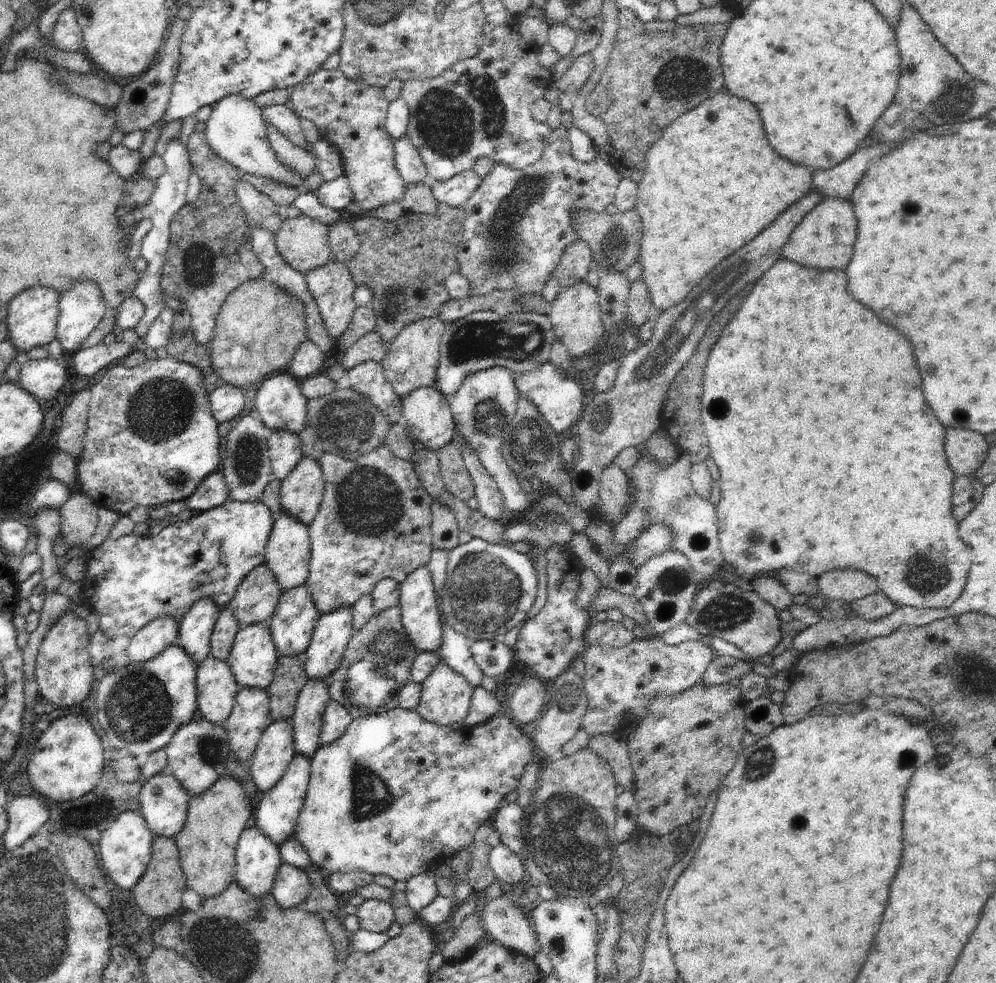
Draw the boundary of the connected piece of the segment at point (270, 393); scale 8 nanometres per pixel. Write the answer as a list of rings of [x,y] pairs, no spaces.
[[[276,373],[257,386],[255,414],[273,431],[298,435],[307,425],[307,402],[296,378]]]

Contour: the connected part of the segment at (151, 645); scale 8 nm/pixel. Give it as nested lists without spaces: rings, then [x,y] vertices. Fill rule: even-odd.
[[[158,616],[156,620],[151,620],[131,638],[131,644],[125,650],[128,657],[125,667],[154,660],[158,654],[175,644],[178,628],[179,622],[170,616]]]

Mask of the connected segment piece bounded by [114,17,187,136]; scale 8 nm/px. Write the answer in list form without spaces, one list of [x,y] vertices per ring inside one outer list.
[[[177,17],[168,28],[163,46],[158,52],[158,62],[146,70],[142,76],[123,86],[122,98],[120,98],[114,112],[116,114],[116,125],[122,130],[124,136],[137,130],[146,131],[164,116],[171,97],[171,88],[179,68],[180,45],[186,27],[187,21]]]

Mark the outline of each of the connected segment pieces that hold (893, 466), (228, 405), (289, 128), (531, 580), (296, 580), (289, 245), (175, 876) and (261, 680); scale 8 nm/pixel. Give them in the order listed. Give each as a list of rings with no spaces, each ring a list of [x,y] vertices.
[[[778,259],[772,268],[768,269],[768,272],[754,283],[752,292],[748,295],[748,298],[742,303],[740,312],[736,312],[736,316],[730,320],[730,324],[724,328],[720,340],[716,342],[716,346],[712,348],[710,356],[705,364],[703,374],[703,396],[700,400],[701,419],[705,428],[705,433],[708,439],[710,457],[716,463],[716,466],[720,468],[720,486],[721,486],[721,499],[720,502],[715,505],[716,514],[718,516],[718,538],[720,540],[720,548],[725,558],[725,565],[728,568],[734,568],[734,576],[740,583],[746,584],[747,582],[761,577],[764,575],[773,575],[783,568],[794,570],[798,574],[809,573],[812,576],[818,578],[827,572],[832,570],[846,570],[851,568],[852,570],[859,570],[870,574],[876,578],[879,591],[884,592],[897,607],[916,607],[919,609],[940,609],[948,608],[952,606],[956,599],[962,594],[964,586],[967,586],[968,576],[972,564],[972,550],[960,540],[958,536],[958,522],[954,520],[952,516],[952,504],[950,504],[953,491],[953,482],[957,479],[957,475],[950,468],[950,464],[947,459],[945,451],[945,434],[946,428],[940,424],[940,420],[936,418],[936,414],[932,412],[932,408],[926,404],[924,400],[924,390],[922,390],[922,376],[916,368],[916,358],[914,358],[914,352],[912,352],[912,346],[908,342],[908,338],[904,334],[900,334],[896,328],[892,326],[886,326],[880,322],[880,318],[868,310],[864,304],[856,302],[850,292],[848,292],[848,276],[846,272],[840,272],[840,270],[818,270],[818,268],[806,268],[806,266],[800,266],[796,262],[790,262],[790,260]]]
[[[224,384],[209,394],[210,408],[216,422],[235,422],[244,409],[245,390]]]
[[[289,103],[269,106],[261,111],[265,122],[270,122],[272,126],[276,126],[294,146],[298,146],[298,148],[306,146],[307,140],[301,130],[301,118],[296,116]]]
[[[472,537],[472,540],[463,545],[458,544],[456,550],[449,551],[446,580],[440,592],[442,602],[439,602],[439,607],[443,618],[456,632],[469,638],[470,642],[506,634],[514,626],[524,622],[528,612],[532,610],[538,591],[538,573],[534,566],[534,562],[526,554],[516,552],[510,545],[492,544],[478,537]]]
[[[279,512],[275,517],[275,523],[265,549],[265,563],[270,568],[270,572],[274,574],[274,578],[277,578],[278,586],[282,592],[305,584],[310,562],[310,535],[306,524],[288,516],[286,512]]]
[[[308,216],[282,219],[275,234],[277,251],[296,272],[308,274],[334,260],[328,231],[320,220]]]
[[[155,837],[151,846],[151,858],[146,872],[133,888],[136,904],[148,916],[166,918],[176,914],[182,904],[182,894],[187,889],[186,875],[180,864],[180,855],[175,837]]]
[[[270,619],[241,629],[225,660],[243,688],[267,690],[278,664],[276,645],[270,632]]]

